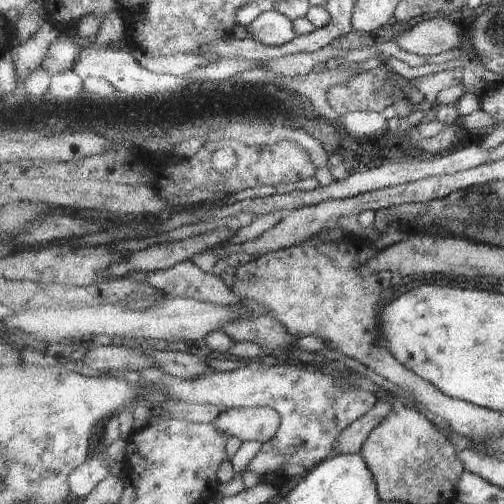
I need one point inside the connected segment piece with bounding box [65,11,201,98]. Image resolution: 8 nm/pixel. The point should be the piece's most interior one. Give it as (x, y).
(98, 58)

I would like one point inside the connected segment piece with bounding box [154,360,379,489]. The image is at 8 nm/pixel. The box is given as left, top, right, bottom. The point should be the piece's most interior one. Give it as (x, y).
(315, 408)

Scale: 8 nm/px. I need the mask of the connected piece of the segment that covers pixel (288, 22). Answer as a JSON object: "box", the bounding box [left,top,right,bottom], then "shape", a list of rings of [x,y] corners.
{"box":[247,10,298,47],"shape":[[[275,10],[261,13],[247,28],[249,38],[268,47],[286,45],[298,36],[293,30],[292,20]]]}

